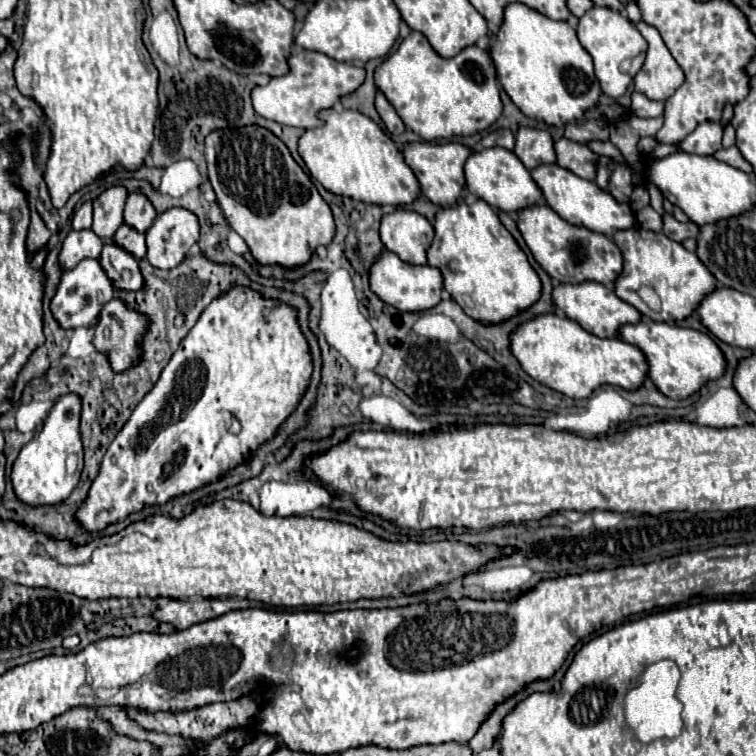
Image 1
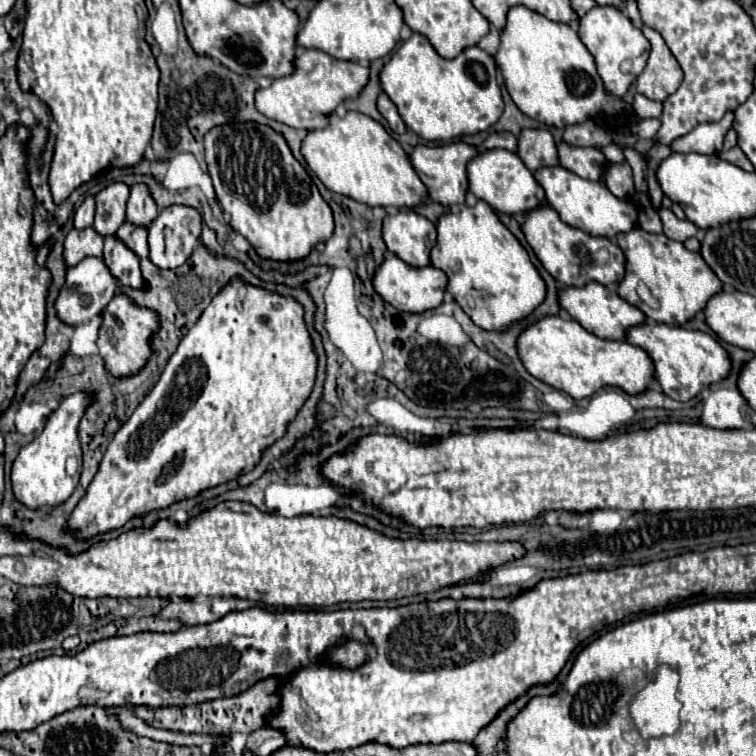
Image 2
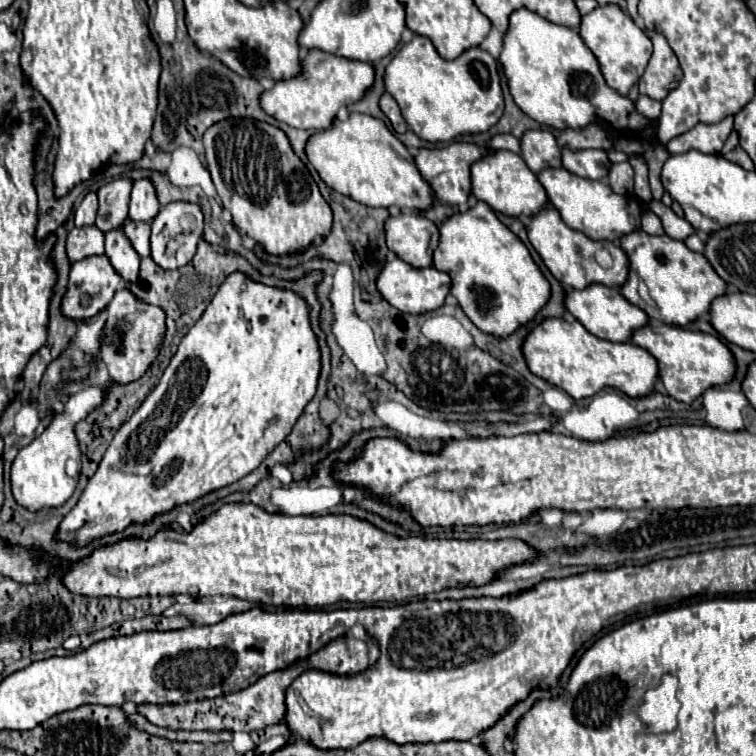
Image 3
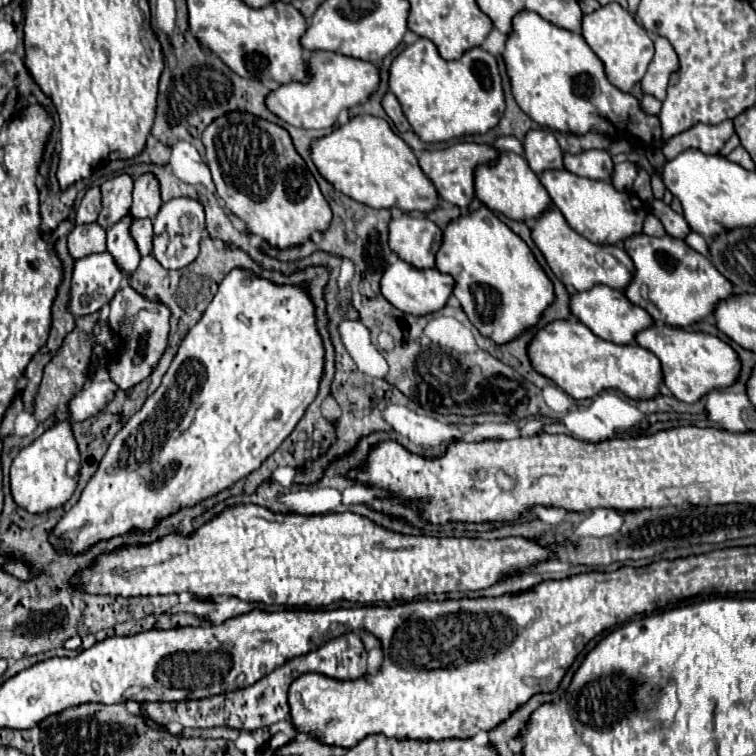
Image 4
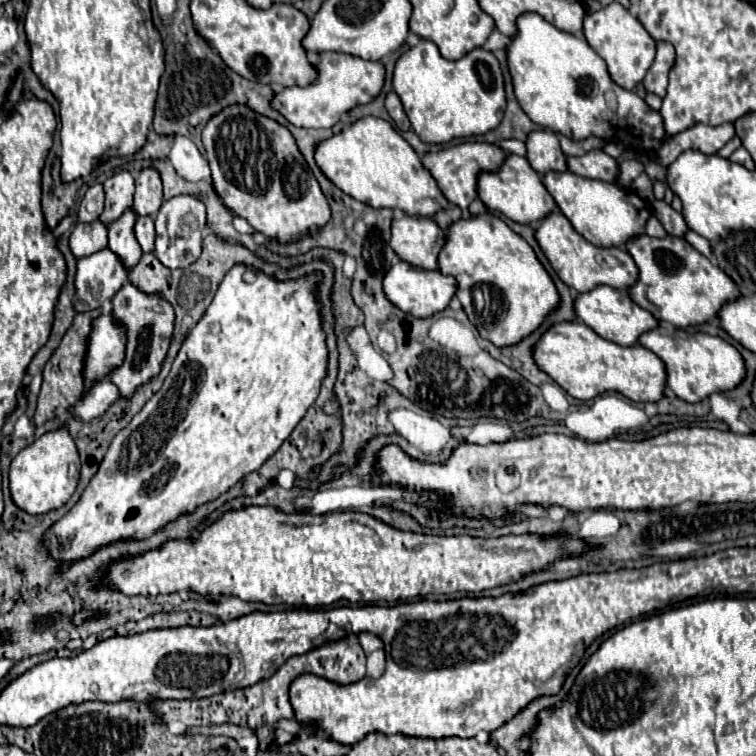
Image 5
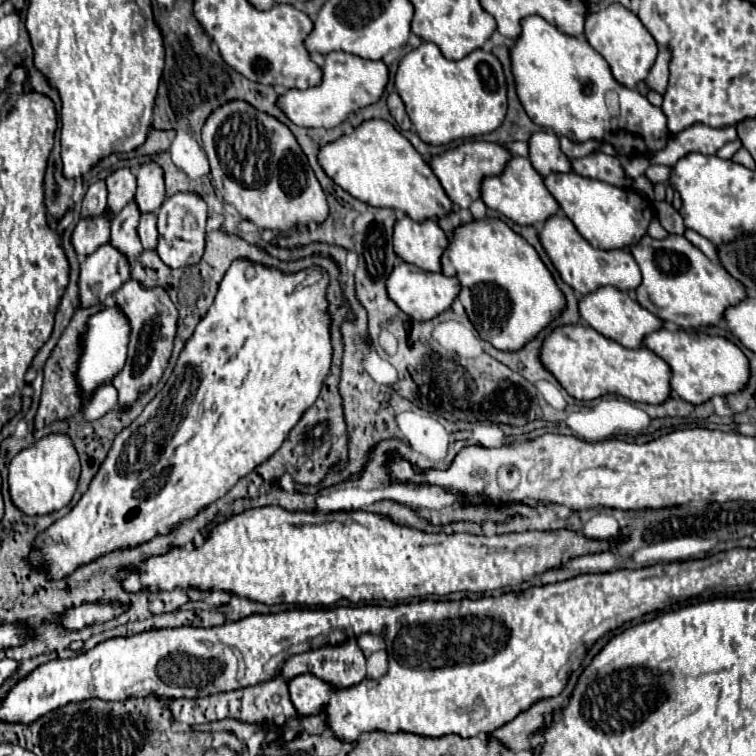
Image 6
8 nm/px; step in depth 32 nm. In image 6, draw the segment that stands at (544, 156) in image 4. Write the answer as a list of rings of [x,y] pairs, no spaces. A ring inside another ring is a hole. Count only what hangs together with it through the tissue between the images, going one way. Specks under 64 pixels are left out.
[[[534,132],[528,140],[528,148],[528,158],[538,174],[548,176],[550,172],[570,172],[570,160],[562,154],[558,136],[554,132]]]

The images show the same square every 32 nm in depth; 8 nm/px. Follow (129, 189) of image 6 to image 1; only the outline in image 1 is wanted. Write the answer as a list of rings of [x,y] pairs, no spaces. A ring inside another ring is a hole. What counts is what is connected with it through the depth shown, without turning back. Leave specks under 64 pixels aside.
[[[122,186],[108,188],[102,196],[94,200],[94,222],[92,222],[92,232],[102,240],[108,242],[112,238],[112,232],[120,228],[122,220],[122,210],[128,194]]]

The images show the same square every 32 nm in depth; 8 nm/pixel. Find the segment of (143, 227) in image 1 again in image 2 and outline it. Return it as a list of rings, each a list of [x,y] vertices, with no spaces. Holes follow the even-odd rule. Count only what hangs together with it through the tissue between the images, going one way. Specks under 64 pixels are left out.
[[[136,184],[130,190],[130,198],[126,204],[126,220],[138,228],[148,228],[156,216],[158,216],[158,208],[150,198],[146,186]]]

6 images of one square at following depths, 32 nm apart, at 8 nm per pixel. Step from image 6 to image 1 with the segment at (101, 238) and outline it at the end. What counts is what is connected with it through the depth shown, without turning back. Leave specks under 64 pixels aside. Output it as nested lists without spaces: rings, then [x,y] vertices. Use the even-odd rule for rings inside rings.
[[[92,230],[70,232],[62,244],[60,254],[58,254],[60,268],[72,270],[84,258],[98,258],[102,246],[104,246],[102,240]]]

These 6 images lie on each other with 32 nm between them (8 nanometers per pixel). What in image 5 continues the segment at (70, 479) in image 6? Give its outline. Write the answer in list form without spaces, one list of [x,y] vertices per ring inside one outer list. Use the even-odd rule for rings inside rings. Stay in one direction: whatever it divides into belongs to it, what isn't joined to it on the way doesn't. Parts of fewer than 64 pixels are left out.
[[[68,426],[46,432],[34,444],[20,450],[20,454],[10,464],[10,492],[18,508],[24,508],[28,514],[44,514],[64,506],[76,490],[76,478],[68,476],[68,464],[78,464],[80,456],[76,444],[68,432]]]

